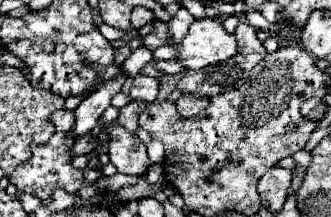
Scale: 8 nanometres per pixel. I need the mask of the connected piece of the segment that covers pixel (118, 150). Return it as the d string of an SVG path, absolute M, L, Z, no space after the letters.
M116 121L104 125L104 129L108 131L108 139L110 139L108 155L110 161L118 167L118 173L134 175L134 177L146 175L152 161L146 155L144 143L140 143L140 139L134 133L126 131Z

